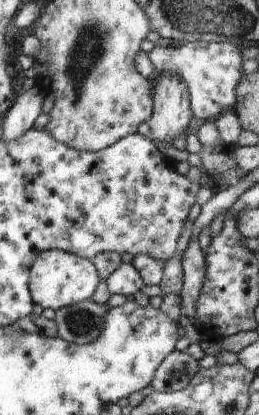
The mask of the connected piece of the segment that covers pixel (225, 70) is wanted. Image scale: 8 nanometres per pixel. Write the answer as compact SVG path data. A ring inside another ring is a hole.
M188 42L184 46L154 46L148 57L154 66L154 80L166 73L184 78L191 91L192 110L200 122L215 121L224 110L234 108L238 100L239 81L242 73L242 47L233 42Z

